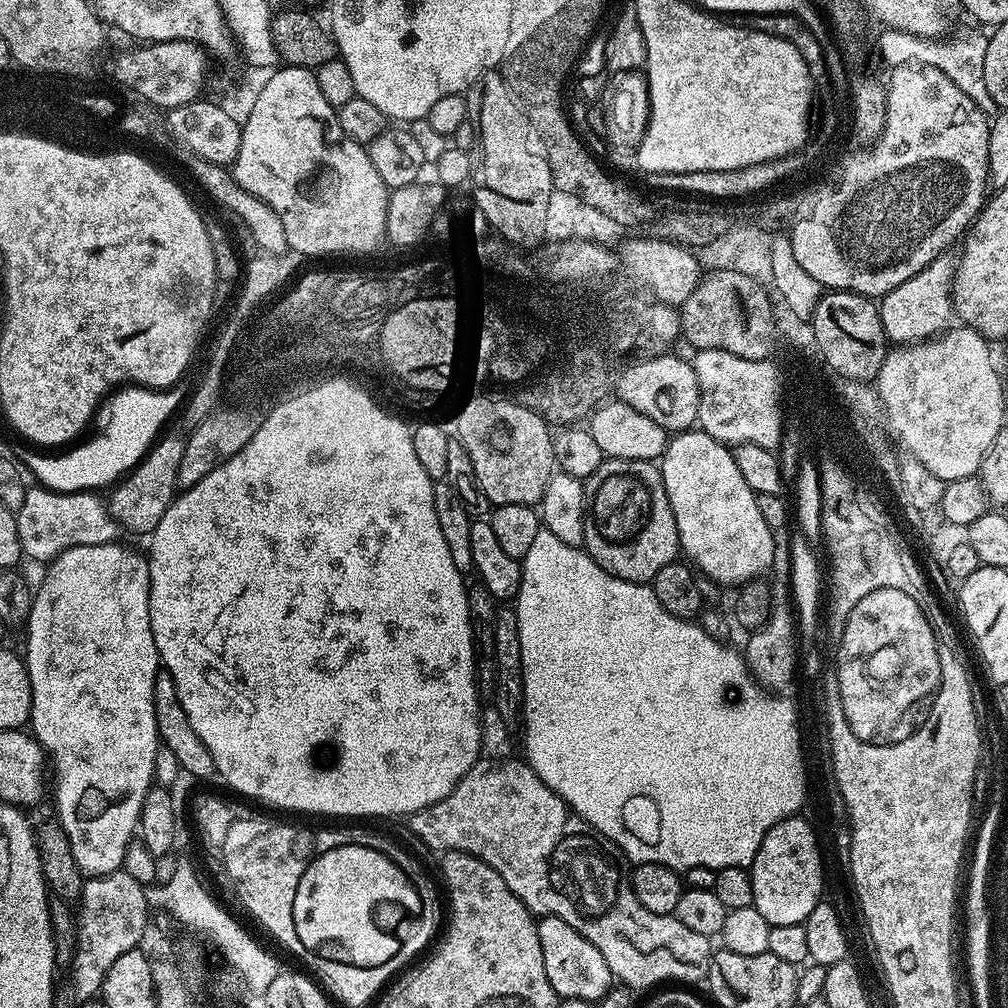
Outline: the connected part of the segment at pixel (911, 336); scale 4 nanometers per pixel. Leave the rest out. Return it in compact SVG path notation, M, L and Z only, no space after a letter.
M946 251L914 278L902 282L879 301L878 307L887 339L896 346L913 346L933 339L945 331L954 320L953 284L956 281L957 257Z

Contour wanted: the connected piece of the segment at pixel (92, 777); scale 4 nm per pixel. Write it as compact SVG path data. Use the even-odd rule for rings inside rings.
M120 542L98 546L74 546L51 561L48 577L35 589L32 609L26 621L28 652L26 663L32 687L32 715L30 732L43 749L50 765L50 780L56 783L56 816L60 829L70 842L70 850L85 877L95 878L119 872L124 866L124 855L134 840L140 826L140 811L144 799L154 786L152 775L156 772L156 755L162 752L158 722L154 718L154 682L162 670L160 655L154 646L154 630L150 630L150 570L147 559L132 548L123 548Z

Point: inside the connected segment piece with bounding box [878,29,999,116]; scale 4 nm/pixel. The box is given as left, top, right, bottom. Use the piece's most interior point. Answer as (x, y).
(963, 61)

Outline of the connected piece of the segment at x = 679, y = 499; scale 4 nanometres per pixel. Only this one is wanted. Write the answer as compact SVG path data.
M685 430L669 439L668 448L659 461L659 466L664 479L664 489L674 510L674 522L678 526L683 555L688 555L687 559L701 573L721 586L739 586L745 580L757 579L767 568L769 571L773 567L778 556L777 537L762 519L756 493L750 490L750 486L746 486L746 478L742 470L738 470L738 462L729 445L721 444L702 430Z

